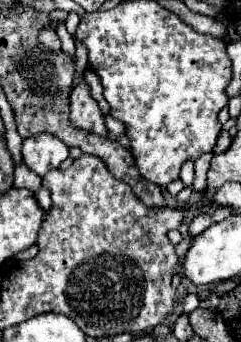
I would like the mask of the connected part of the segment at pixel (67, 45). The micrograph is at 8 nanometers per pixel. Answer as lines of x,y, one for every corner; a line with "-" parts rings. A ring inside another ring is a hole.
59,21
56,30
57,35
61,41
62,50
69,55
75,54
75,44
65,27
65,21

